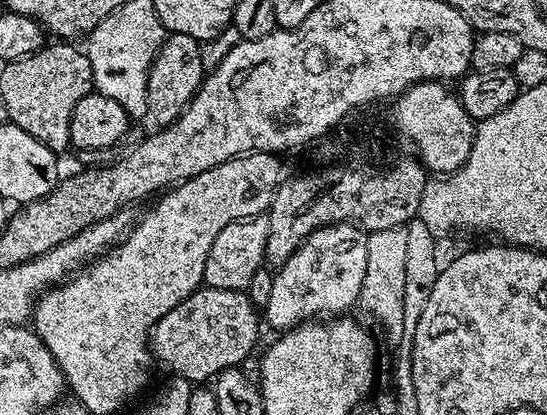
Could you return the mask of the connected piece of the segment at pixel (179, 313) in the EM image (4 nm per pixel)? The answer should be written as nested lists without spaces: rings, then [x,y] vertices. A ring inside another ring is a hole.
[[[201,286],[189,294],[184,301],[172,308],[171,312],[154,325],[151,331],[151,351],[179,378],[188,379],[191,384],[204,384],[211,381],[226,369],[242,364],[258,342],[258,320],[252,306],[244,302],[245,293],[236,289],[216,286]]]

